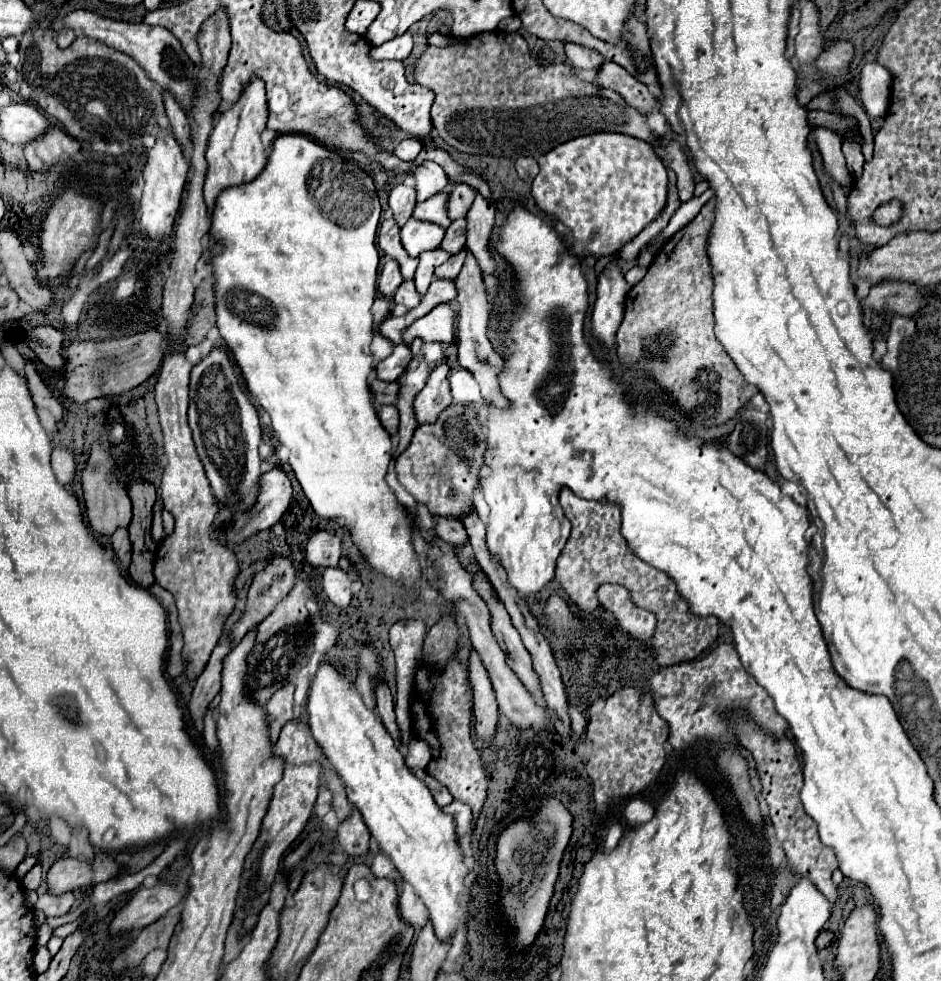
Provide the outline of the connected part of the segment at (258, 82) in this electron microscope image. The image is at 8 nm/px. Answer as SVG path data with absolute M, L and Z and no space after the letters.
M254 77L244 87L240 99L232 105L232 109L228 109L220 115L220 119L214 125L214 131L208 139L206 159L208 159L210 167L208 167L208 175L206 175L206 183L204 183L204 199L206 199L210 213L212 213L214 201L222 189L248 183L254 177L258 177L260 171L264 169L266 153L264 153L260 135L266 129L266 119L268 119L268 105L266 105L266 95L264 95L264 83L262 83L262 79Z

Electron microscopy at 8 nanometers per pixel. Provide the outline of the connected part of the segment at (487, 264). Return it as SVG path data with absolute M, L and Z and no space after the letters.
M476 195L470 211L466 213L466 247L474 253L484 273L496 273L496 263L488 251L488 239L494 225L494 205L490 199Z

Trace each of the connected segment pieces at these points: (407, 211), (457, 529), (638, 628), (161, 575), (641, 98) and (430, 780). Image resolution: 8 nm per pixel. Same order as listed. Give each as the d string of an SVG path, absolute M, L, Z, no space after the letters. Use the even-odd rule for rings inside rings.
M396 185L396 187L390 191L388 205L390 205L392 213L394 213L396 223L402 227L402 225L412 217L412 211L414 211L414 207L416 207L416 191L414 191L414 187Z
M434 515L434 533L446 541L448 545L462 545L468 543L468 535L466 529L462 527L462 523L458 519L446 519L446 517L436 517Z
M602 585L598 589L598 599L606 611L610 611L618 625L638 641L648 639L654 633L656 617L650 611L634 607L630 593L620 585Z
M176 349L166 355L160 379L156 383L156 405L160 415L160 427L164 433L164 453L168 457L168 465L162 475L162 499L164 509L172 513L176 521L174 533L160 541L156 549L156 563L154 563L154 577L156 583L170 591L176 599L178 607L178 621L184 633L184 647L182 657L186 661L186 677L196 679L218 637L222 635L226 617L234 611L236 605L236 575L238 575L238 561L234 553L222 547L218 541L210 539L212 521L220 511L220 505L214 501L214 493L206 479L204 467L196 455L192 433L188 427L186 411L188 411L188 385L190 385L190 369L192 365L184 357L184 351Z
M604 63L604 67L598 71L596 85L618 91L628 105L636 107L642 115L648 115L648 111L658 109L658 99L648 91L644 83L638 83L626 69L618 67L616 63Z
M414 769L414 775L416 775L418 779L422 779L422 781L428 785L428 789L432 791L434 801L436 801L436 805L438 805L438 807L444 807L444 805L448 805L448 803L452 801L450 791L448 791L442 783L438 783L434 777L430 777L424 769Z

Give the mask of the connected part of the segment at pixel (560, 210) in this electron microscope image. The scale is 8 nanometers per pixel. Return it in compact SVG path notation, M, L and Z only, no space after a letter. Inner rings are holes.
M596 133L596 135L578 137L542 155L538 159L538 165L540 165L540 173L532 185L532 195L536 199L536 205L544 213L550 213L558 221L562 221L572 231L574 241L586 241L588 251L594 255L612 255L614 251L622 249L650 221L654 221L656 215L666 205L666 191L668 191L666 167L656 157L650 143L634 139L630 135Z

